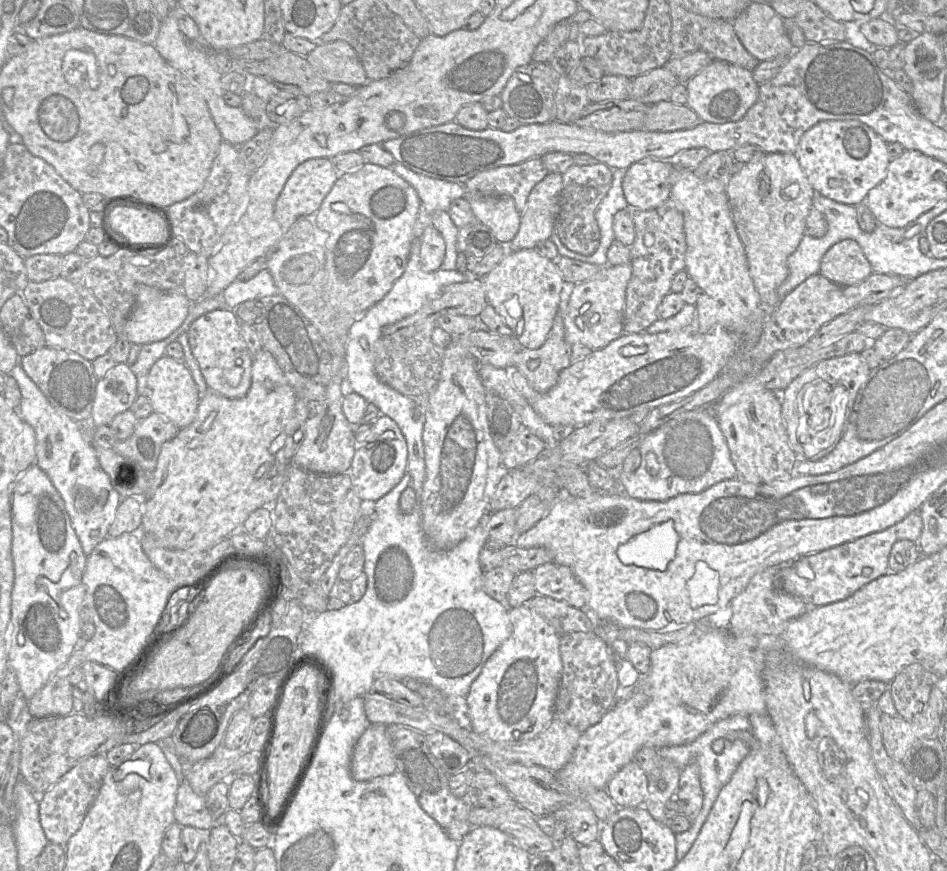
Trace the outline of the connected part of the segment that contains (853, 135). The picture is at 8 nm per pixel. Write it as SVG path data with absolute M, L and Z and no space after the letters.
M857 120L817 123L803 134L794 154L816 194L851 206L866 201L870 190L886 178L891 162L888 144Z

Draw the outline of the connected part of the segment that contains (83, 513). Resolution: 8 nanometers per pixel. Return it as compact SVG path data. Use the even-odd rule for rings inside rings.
M19 362L9 374L17 381L21 391L18 413L35 431L35 464L46 473L61 495L72 527L88 557L108 537L108 530L123 498L101 468L95 448L87 441L81 425L51 405Z

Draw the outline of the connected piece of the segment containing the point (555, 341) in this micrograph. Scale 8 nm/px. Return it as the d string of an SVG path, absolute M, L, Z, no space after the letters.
M558 311L556 313L550 334L542 346L534 350L521 348L515 355L512 368L519 370L526 377L530 386L538 393L545 393L554 387L560 372L571 365L571 345L565 340L563 317L563 312Z

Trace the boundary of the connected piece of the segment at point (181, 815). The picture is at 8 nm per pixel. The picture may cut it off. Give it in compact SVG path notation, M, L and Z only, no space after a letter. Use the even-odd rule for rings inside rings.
M186 779L180 782L176 793L174 817L175 822L182 827L192 826L200 830L210 830L217 823L217 820L213 819L206 807L205 795L195 793Z

